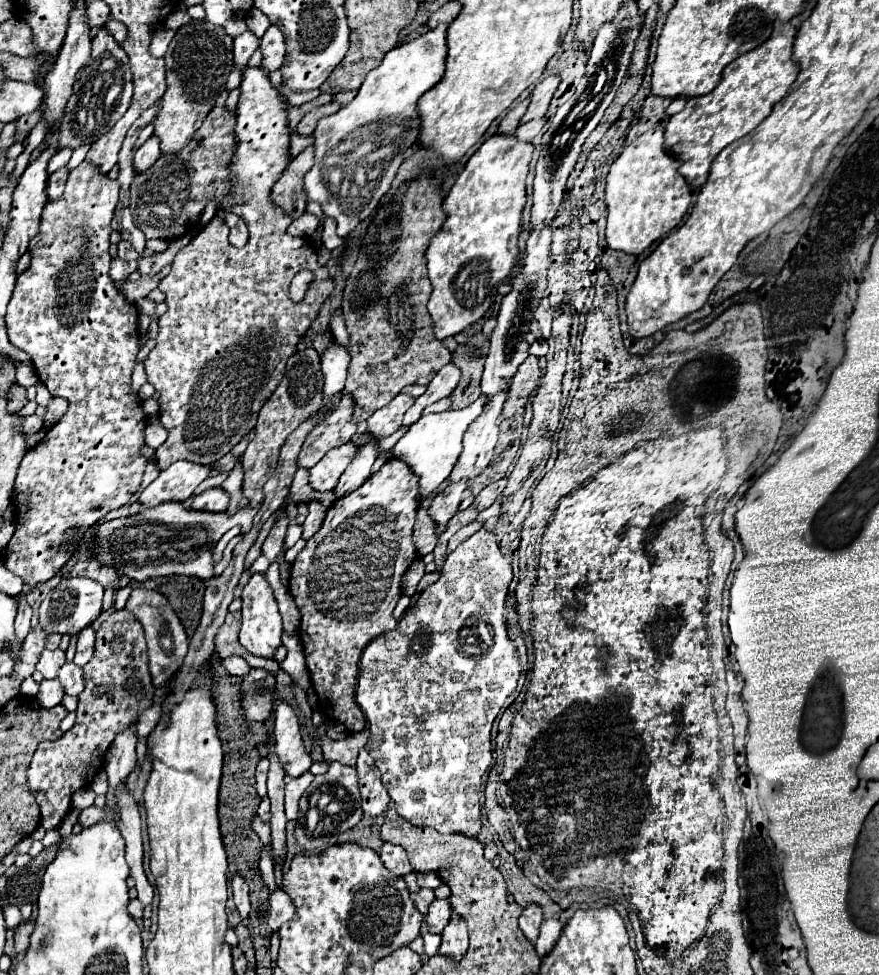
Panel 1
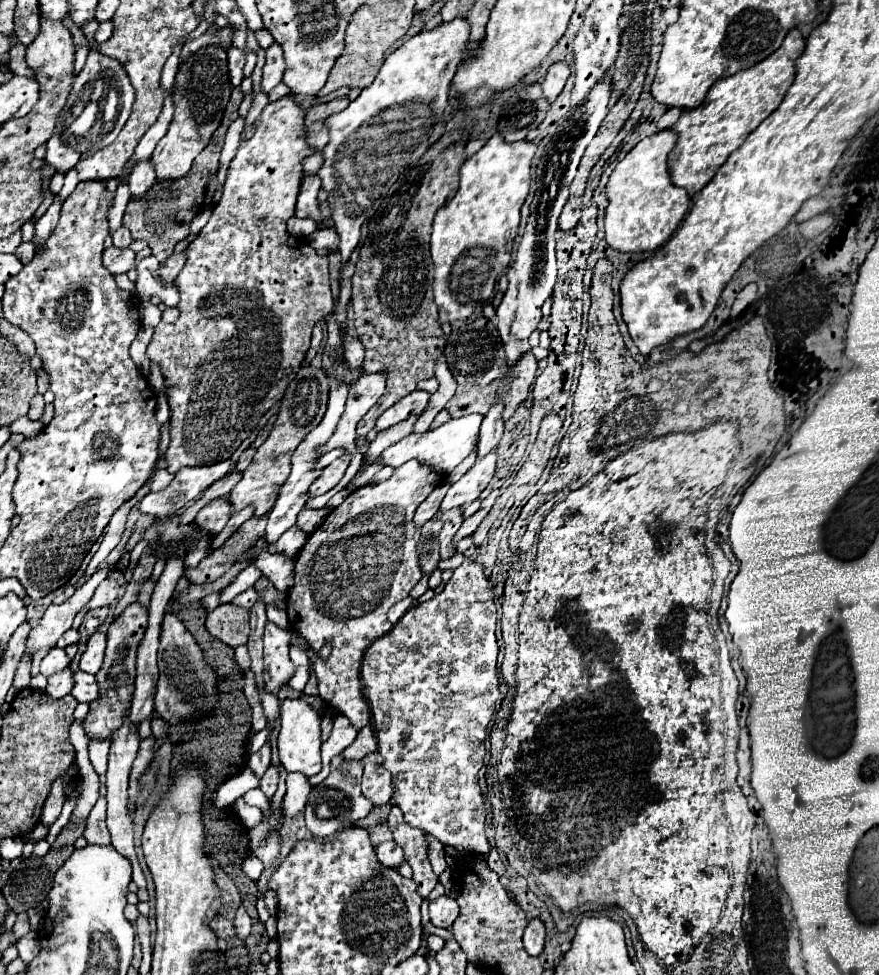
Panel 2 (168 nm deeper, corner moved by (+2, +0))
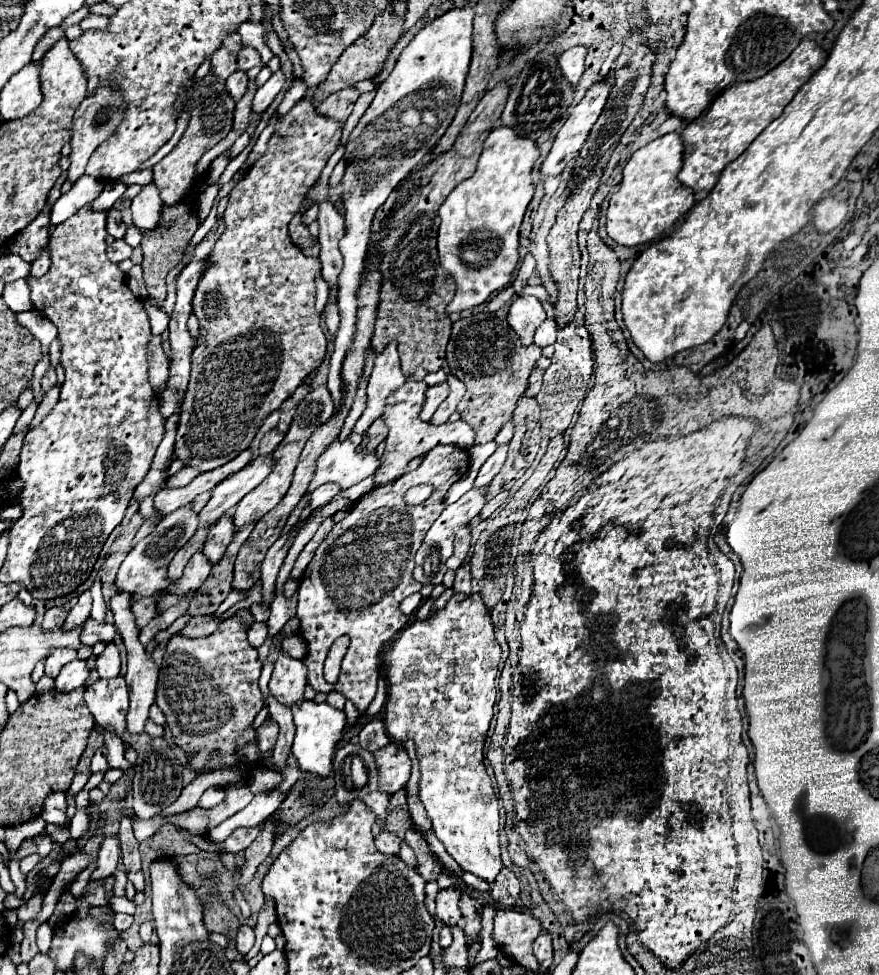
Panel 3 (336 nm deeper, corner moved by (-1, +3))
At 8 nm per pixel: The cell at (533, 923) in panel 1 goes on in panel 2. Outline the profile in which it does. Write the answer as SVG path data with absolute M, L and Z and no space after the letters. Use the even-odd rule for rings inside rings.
M530 919L524 931L524 947L530 955L540 955L544 947L544 923L540 919Z

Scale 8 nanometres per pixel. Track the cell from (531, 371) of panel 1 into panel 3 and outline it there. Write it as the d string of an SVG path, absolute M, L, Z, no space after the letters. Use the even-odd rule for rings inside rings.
M491 312L461 318L453 324L451 340L447 344L449 370L467 386L457 410L477 432L477 444L491 442L501 426L511 420L517 400L527 390L527 378L541 356L541 348L537 344L523 346L509 324L501 322L505 320Z

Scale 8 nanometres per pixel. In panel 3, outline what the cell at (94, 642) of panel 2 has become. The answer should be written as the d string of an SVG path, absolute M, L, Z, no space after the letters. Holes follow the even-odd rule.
M107 644L105 652L97 658L97 672L101 678L115 678L121 670L121 658L115 644Z

